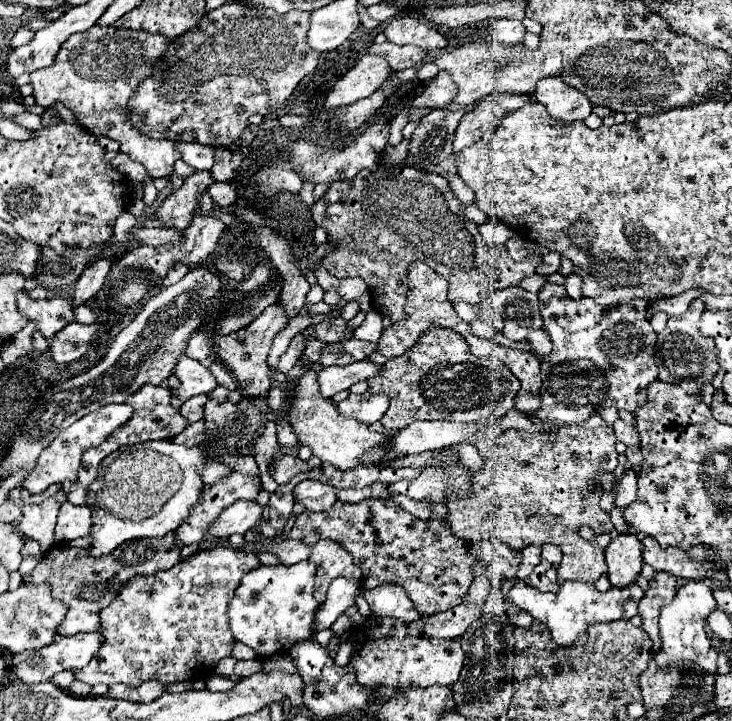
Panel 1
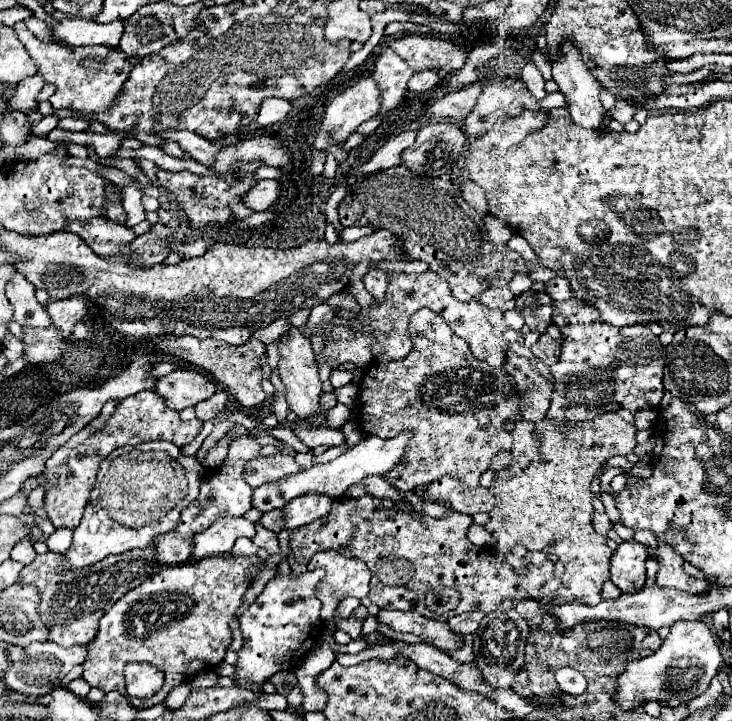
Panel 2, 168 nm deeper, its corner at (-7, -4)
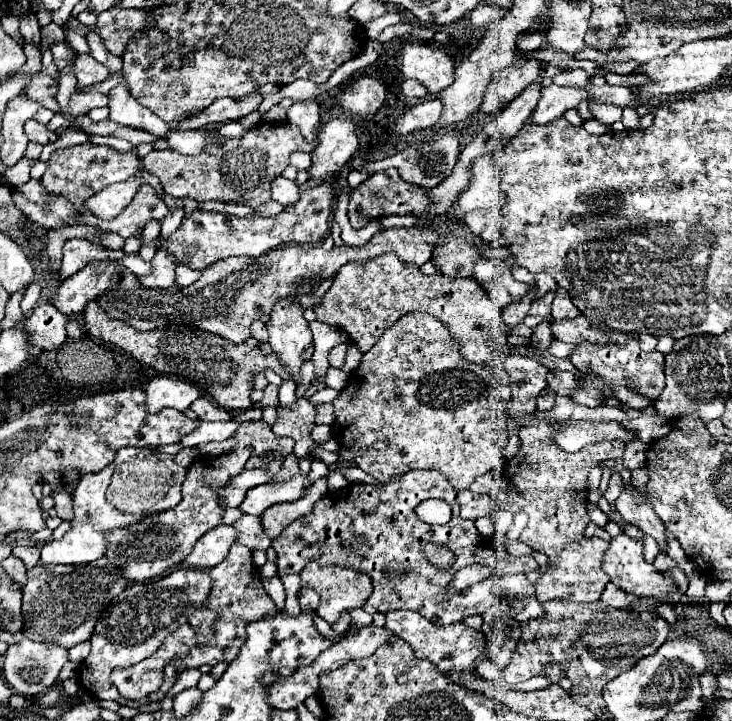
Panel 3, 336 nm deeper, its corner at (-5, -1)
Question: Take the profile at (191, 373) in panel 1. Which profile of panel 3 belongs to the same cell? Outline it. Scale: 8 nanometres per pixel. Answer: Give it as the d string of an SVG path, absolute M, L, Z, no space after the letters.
M154 377L146 387L146 409L158 413L164 407L184 411L194 399L200 397L200 391L186 381L176 377Z

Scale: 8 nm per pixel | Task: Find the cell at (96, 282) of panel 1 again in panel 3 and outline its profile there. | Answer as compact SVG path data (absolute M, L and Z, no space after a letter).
M40 301L24 323L26 323L30 343L46 351L46 349L56 349L64 343L68 321L70 315L58 313L52 301Z

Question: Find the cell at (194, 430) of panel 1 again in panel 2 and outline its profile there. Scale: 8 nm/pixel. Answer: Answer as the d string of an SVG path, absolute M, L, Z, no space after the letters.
M402 432L402 434L398 434L394 438L386 438L386 440L376 438L376 436L368 436L368 438L360 440L356 446L348 448L342 456L338 456L336 460L332 460L328 464L312 466L308 470L300 470L300 472L296 472L292 476L286 476L286 478L277 482L264 484L264 486L256 488L254 498L252 498L252 508L266 514L266 512L284 508L290 500L294 500L298 496L312 494L312 492L326 494L326 496L332 496L332 498L342 496L352 484L358 484L364 476L370 476L370 474L380 474L382 476L384 472L394 468L402 460L406 444L408 444L410 438L412 438L412 432Z

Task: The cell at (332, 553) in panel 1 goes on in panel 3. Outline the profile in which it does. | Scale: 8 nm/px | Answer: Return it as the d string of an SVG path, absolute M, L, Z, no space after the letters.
M310 561L302 569L300 577L302 577L302 585L312 587L320 595L320 605L318 605L316 613L328 623L336 623L340 613L346 611L346 609L362 607L372 593L372 583L370 583L370 577L366 573L346 569L346 567L338 567L338 565L320 565L318 561Z

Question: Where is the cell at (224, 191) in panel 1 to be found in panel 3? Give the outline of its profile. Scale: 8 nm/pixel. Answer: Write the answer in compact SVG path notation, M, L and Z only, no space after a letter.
M276 177L270 185L270 199L288 205L298 201L298 185L286 177Z

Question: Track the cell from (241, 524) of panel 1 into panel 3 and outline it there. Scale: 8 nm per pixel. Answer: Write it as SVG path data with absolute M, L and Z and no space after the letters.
M218 525L210 533L202 535L194 545L192 553L186 557L188 567L214 567L226 559L230 547L238 541L238 531L232 525Z

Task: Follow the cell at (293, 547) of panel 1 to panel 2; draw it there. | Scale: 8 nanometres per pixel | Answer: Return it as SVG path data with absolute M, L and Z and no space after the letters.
M256 522L254 526L256 526L256 536L252 538L252 542L256 546L264 548L268 554L276 554L278 552L278 538L276 538L276 534L272 530L264 528L260 522Z

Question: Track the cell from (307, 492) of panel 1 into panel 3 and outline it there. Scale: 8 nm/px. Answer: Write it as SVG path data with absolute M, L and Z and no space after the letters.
M318 479L304 497L300 497L294 503L278 503L270 509L266 509L266 513L262 513L262 525L268 537L278 537L292 521L296 521L298 517L310 515L314 509L314 503L318 499L322 499L326 495L326 479Z

